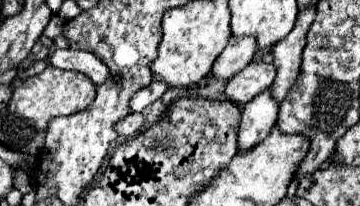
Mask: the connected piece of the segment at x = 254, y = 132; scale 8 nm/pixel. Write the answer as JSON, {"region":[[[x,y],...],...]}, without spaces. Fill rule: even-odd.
{"region":[[[270,90],[252,98],[242,110],[242,122],[238,130],[240,150],[248,150],[262,142],[278,120],[278,102],[272,98]]]}

